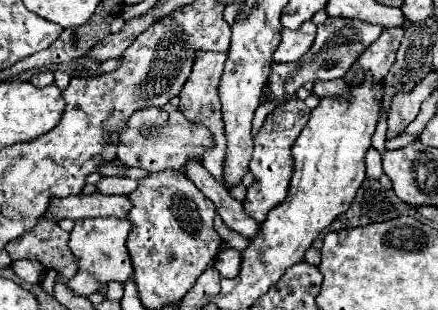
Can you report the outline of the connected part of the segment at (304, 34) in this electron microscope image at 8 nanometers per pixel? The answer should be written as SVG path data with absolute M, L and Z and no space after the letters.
M307 20L301 28L297 30L281 30L281 42L273 54L273 62L295 62L309 50L315 38L315 24Z

